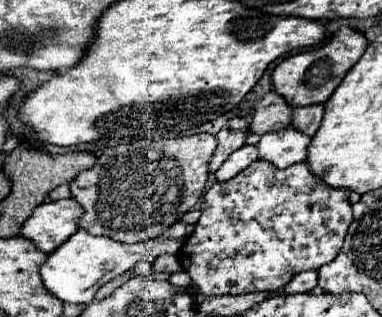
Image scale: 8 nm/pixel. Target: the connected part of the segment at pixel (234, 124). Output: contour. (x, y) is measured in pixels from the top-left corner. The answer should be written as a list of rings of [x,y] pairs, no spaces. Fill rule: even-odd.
[[[233,117],[229,119],[221,131],[217,133],[217,149],[213,153],[213,159],[209,163],[209,171],[217,171],[223,161],[237,149],[241,149],[245,145],[245,137],[249,135],[249,119],[247,117]]]

